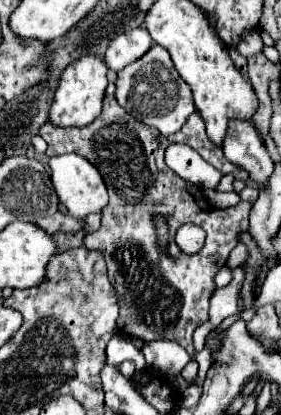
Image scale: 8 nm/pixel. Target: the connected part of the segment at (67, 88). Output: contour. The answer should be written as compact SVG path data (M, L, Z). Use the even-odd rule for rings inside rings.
M81 57L79 61L71 63L59 81L55 91L55 99L49 111L49 123L55 127L85 127L97 119L101 113L101 101L107 87L107 65L103 59L97 57Z

